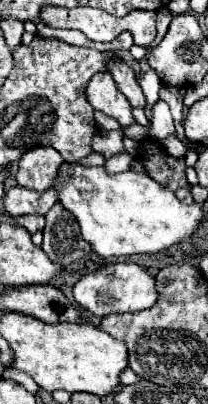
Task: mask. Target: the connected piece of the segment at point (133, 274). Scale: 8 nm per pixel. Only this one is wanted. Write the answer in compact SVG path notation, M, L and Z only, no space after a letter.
M109 263L95 273L81 277L73 287L73 297L81 309L105 317L109 313L135 313L149 309L157 301L157 291L155 279L147 273L145 267L137 263Z

